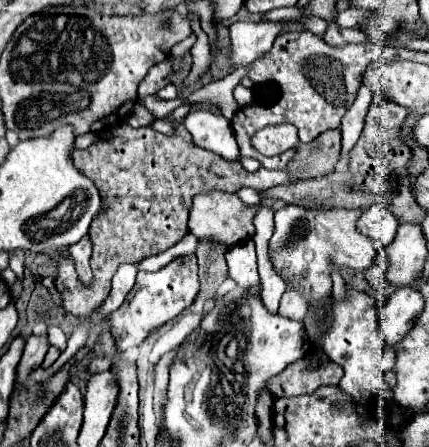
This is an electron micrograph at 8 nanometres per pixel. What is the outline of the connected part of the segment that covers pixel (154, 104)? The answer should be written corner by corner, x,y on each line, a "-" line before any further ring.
147,96
147,100
141,100
141,104
145,104
155,116
159,118
165,118
169,112
173,112
177,106
181,106
181,98
175,98
175,100
169,100
169,102
163,102
155,96

